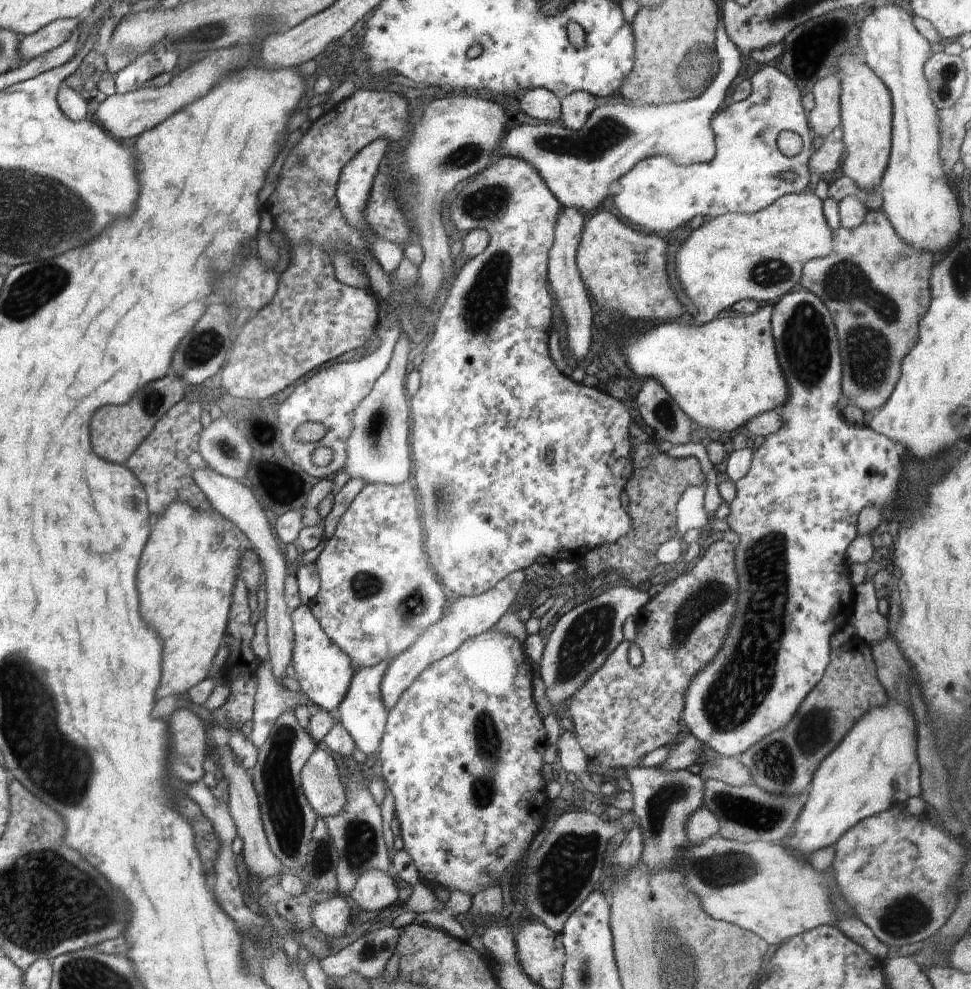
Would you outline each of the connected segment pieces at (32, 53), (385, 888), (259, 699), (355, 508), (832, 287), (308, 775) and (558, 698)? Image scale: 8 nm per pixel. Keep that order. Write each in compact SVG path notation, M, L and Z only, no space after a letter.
M62 18L50 22L34 34L24 36L20 41L20 56L27 63L32 58L58 48L65 40L68 40L69 34L74 32L74 28L79 23L81 20L76 18Z
M380 870L364 872L349 894L362 912L371 913L392 906L398 900L398 888L388 873Z
M270 660L261 661L258 670L256 670L256 676L258 676L258 682L250 740L259 749L270 736L270 731L274 728L276 720L284 712L295 710L296 706L302 706L302 704L307 703L313 710L318 710L318 708L313 707L302 692L292 692L282 684L278 684L274 674L272 674L272 662Z
M409 481L396 485L368 484L340 517L333 536L314 562L320 584L318 594L308 605L326 636L348 654L354 672L384 661L390 664L406 652L428 626L444 616L446 596L428 564L423 527L413 484Z
M881 208L867 209L858 228L832 231L832 252L826 258L809 260L799 283L828 306L839 340L842 361L842 396L846 395L862 412L874 415L881 409L900 378L902 359L918 344L920 321L931 301L929 278L933 254L930 250L910 248L894 230Z
M317 748L304 763L300 776L304 796L320 818L338 816L346 804L338 768L326 750Z
M616 586L575 606L554 625L540 660L540 678L546 688L550 706L565 705L600 668L611 652L624 641L622 625L628 616L635 616L649 601L652 592L630 586Z

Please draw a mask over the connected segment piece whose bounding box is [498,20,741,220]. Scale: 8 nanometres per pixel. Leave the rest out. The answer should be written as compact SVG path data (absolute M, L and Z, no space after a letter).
M722 20L716 27L715 48L719 56L716 78L698 98L659 105L598 103L586 126L574 131L548 123L512 126L505 131L498 155L522 158L532 164L562 208L578 208L585 220L611 193L612 182L620 180L644 158L660 154L680 166L710 162L717 151L710 122L740 72L740 51L728 38Z

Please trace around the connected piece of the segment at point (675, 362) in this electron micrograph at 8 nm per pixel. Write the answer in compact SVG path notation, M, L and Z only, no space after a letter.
M766 304L754 314L724 316L702 326L692 324L688 316L678 322L647 328L642 334L630 332L624 338L624 356L638 378L658 380L692 422L709 430L732 432L744 428L752 418L764 412L779 412L788 400L788 384L780 370L772 336L772 310L772 304Z

